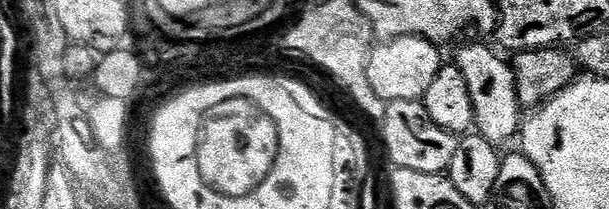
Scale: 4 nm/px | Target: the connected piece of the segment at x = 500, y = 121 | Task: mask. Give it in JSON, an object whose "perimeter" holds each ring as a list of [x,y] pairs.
{"perimeter":[[[486,43],[466,44],[469,45],[458,52],[455,63],[467,81],[468,90],[471,91],[476,131],[492,144],[504,145],[503,142],[518,135],[523,118],[513,69],[507,60],[501,60],[489,47],[483,45]]]}

